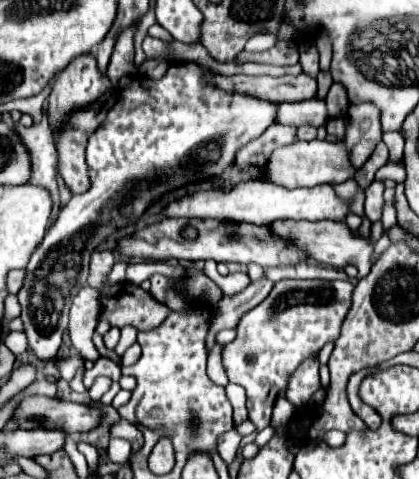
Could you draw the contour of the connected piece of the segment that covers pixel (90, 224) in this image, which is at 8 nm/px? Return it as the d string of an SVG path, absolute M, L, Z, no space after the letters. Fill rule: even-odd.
M174 63L162 79L148 79L136 75L118 95L116 103L108 109L102 125L88 139L86 165L90 175L90 191L74 195L60 211L58 219L50 225L44 241L32 253L26 265L24 285L18 291L18 303L22 307L20 319L24 321L24 333L28 349L40 361L52 361L60 349L62 335L68 329L68 309L74 295L86 285L88 261L92 251L116 231L134 225L150 205L160 201L166 193L186 187L190 183L220 177L220 173L234 161L238 149L248 141L260 137L272 123L276 123L278 101L266 101L248 93L220 91L214 83L204 79L204 71L196 63Z

